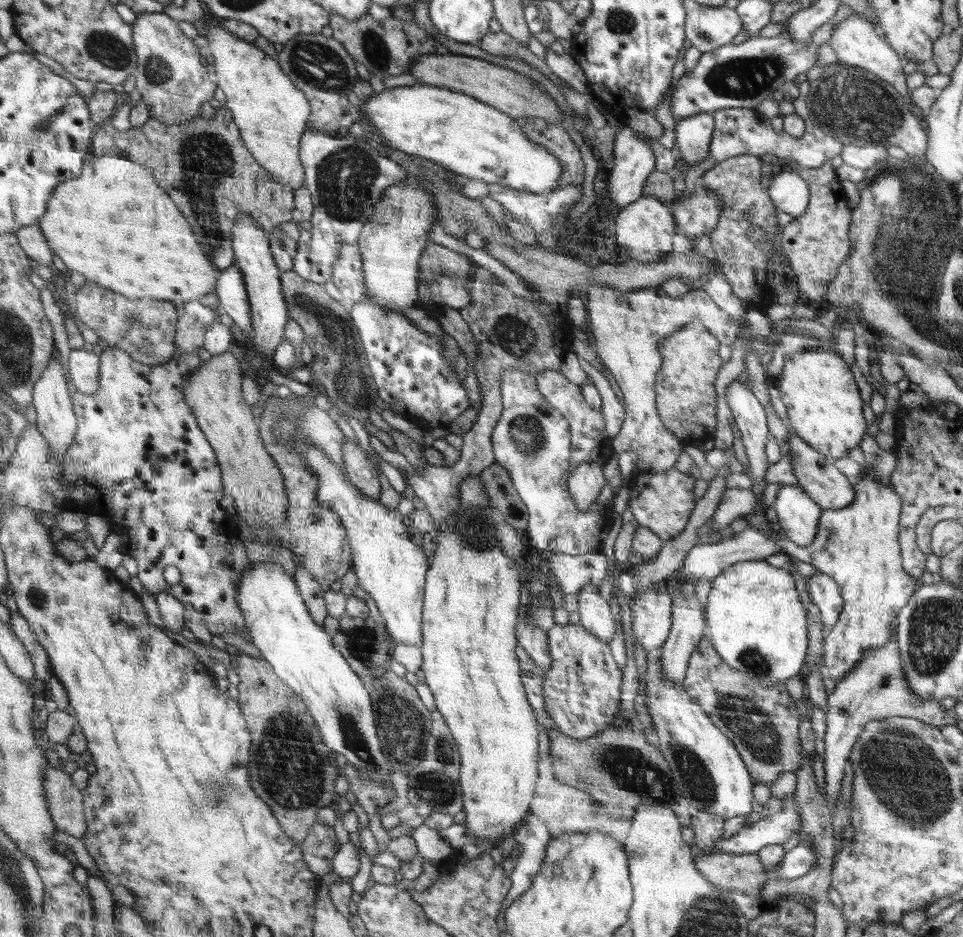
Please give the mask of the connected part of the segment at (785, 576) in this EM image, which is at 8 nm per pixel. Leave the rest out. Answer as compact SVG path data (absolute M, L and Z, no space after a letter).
M763 561L738 562L711 581L711 592L708 596L706 619L706 636L714 644L720 658L728 666L750 675L764 687L774 687L786 682L802 672L806 642L807 609L794 590L792 576L785 568L776 568Z

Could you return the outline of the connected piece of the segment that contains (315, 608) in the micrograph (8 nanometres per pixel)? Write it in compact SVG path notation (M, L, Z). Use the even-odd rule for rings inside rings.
M296 563L295 584L299 588L299 594L303 602L307 604L310 616L320 627L323 627L326 618L326 608L324 608L324 592L318 583L311 578L311 575Z

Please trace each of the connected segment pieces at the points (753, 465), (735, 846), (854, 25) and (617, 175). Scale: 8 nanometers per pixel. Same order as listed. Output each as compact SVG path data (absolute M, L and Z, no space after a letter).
M734 380L732 384L728 384L726 392L726 404L728 404L738 430L742 433L742 442L745 446L744 452L748 456L748 470L750 470L750 478L752 479L752 489L754 496L760 498L764 488L767 487L764 476L768 472L768 457L766 457L765 444L769 438L770 432L768 430L767 416L764 406L760 404L756 395L749 389L746 383L740 383Z
M786 795L782 798L782 809L766 817L754 818L731 838L718 840L712 848L724 853L757 853L764 846L783 845L801 831L800 813L796 807L796 797Z
M852 13L846 19L842 19L834 29L832 29L832 39L827 42L828 46L836 52L838 62L845 65L852 65L868 70L879 76L880 79L887 80L899 94L905 97L909 93L906 86L907 75L903 72L905 61L899 56L898 52L887 42L872 22L860 17L858 13Z
M623 124L616 133L614 142L614 157L609 167L606 180L607 194L614 206L624 209L642 196L642 187L646 177L656 168L655 155L646 140L647 136Z

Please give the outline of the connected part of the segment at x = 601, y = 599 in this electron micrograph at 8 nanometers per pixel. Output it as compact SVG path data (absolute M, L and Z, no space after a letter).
M585 587L578 594L579 624L601 642L610 643L617 633L617 626L605 590Z

